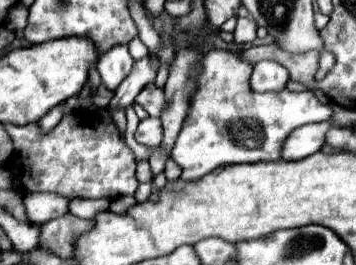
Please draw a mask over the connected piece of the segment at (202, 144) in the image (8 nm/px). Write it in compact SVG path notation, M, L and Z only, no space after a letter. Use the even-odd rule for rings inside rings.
M213 48L209 50L209 60L203 54L201 70L197 74L197 92L189 102L189 112L171 152L171 158L181 168L181 178L185 182L195 182L217 166L281 160L283 142L297 126L323 122L331 116L329 104L321 104L311 92L253 92L249 86L251 72L253 66L247 64L247 60L239 58L239 52ZM239 122L245 122L245 130L231 130L231 126L239 126ZM237 136L251 140L259 138L257 148L241 146L237 142Z

